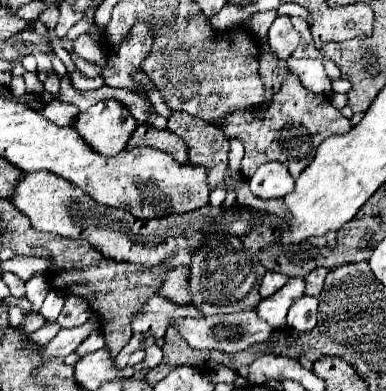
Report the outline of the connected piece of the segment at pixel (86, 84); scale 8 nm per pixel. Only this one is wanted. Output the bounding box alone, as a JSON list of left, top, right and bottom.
[68,69,104,91]

